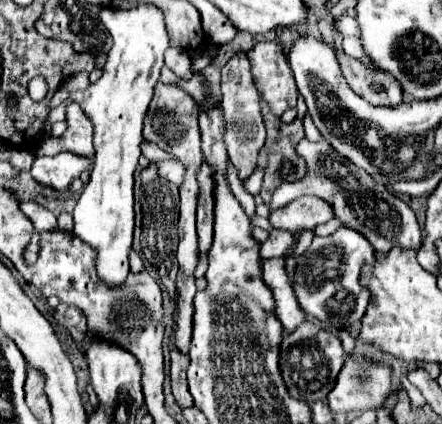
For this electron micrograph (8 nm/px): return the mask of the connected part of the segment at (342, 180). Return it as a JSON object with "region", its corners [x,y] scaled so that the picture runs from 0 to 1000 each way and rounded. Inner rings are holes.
{"region":[[[686,325],[667,354],[672,368],[695,382],[695,410],[681,425],[640,429],[618,458],[613,495],[645,486],[686,458],[699,458],[735,472],[776,533],[821,552],[839,571],[853,604],[871,604],[894,575],[939,590],[952,580],[952,542],[939,500],[898,458],[876,448],[867,434],[853,434],[821,396],[808,396],[785,373],[762,363],[744,344],[744,335],[699,335],[695,325]]]}

